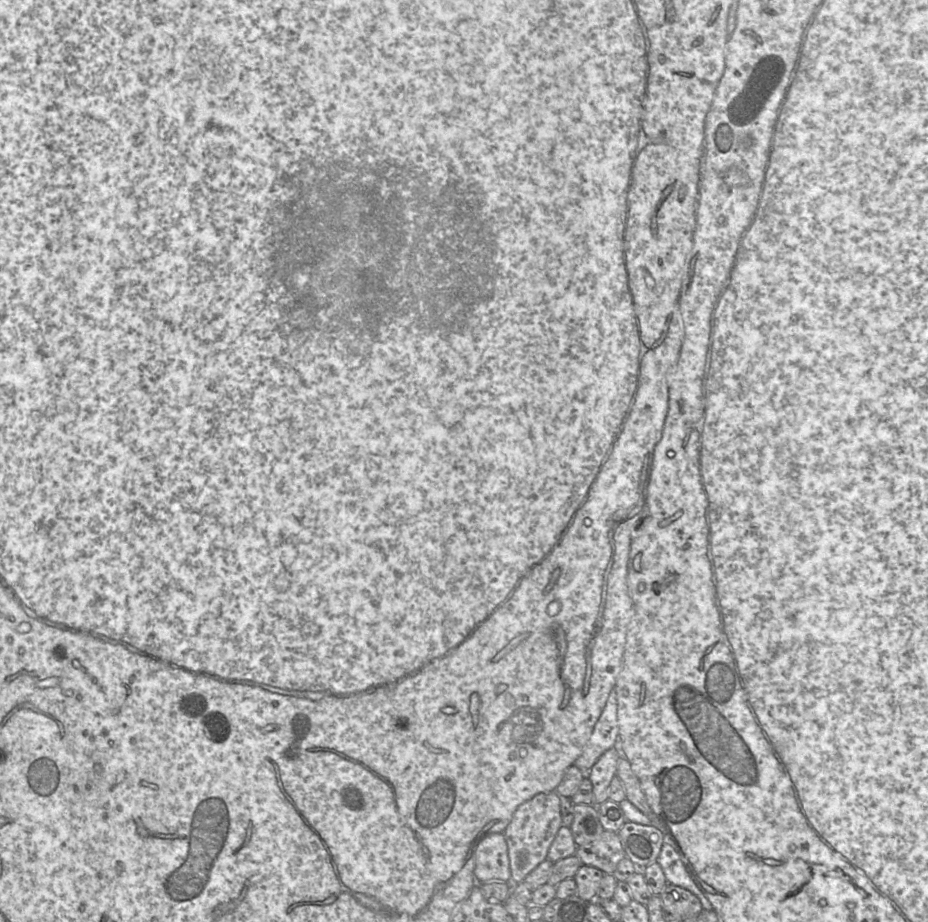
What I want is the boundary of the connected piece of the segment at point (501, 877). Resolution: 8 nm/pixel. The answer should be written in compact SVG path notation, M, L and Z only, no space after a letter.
M491 832L485 834L477 843L474 876L477 884L490 882L492 880L511 882L508 849L502 832Z

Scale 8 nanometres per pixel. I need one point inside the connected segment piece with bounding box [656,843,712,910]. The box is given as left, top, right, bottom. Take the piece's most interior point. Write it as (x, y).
(675, 872)

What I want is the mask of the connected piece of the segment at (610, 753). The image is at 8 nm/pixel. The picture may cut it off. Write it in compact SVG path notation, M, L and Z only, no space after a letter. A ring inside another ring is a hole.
M618 746L607 750L586 773L592 782L594 805L598 806L609 799L609 786L617 773L621 755Z

